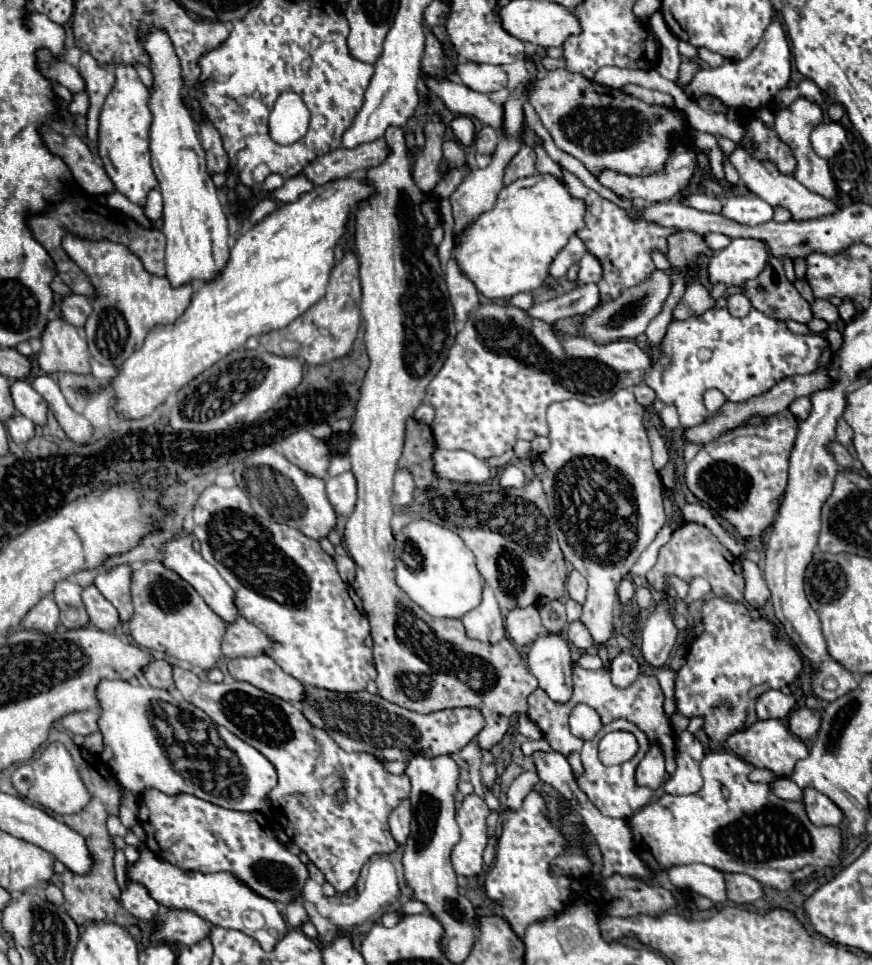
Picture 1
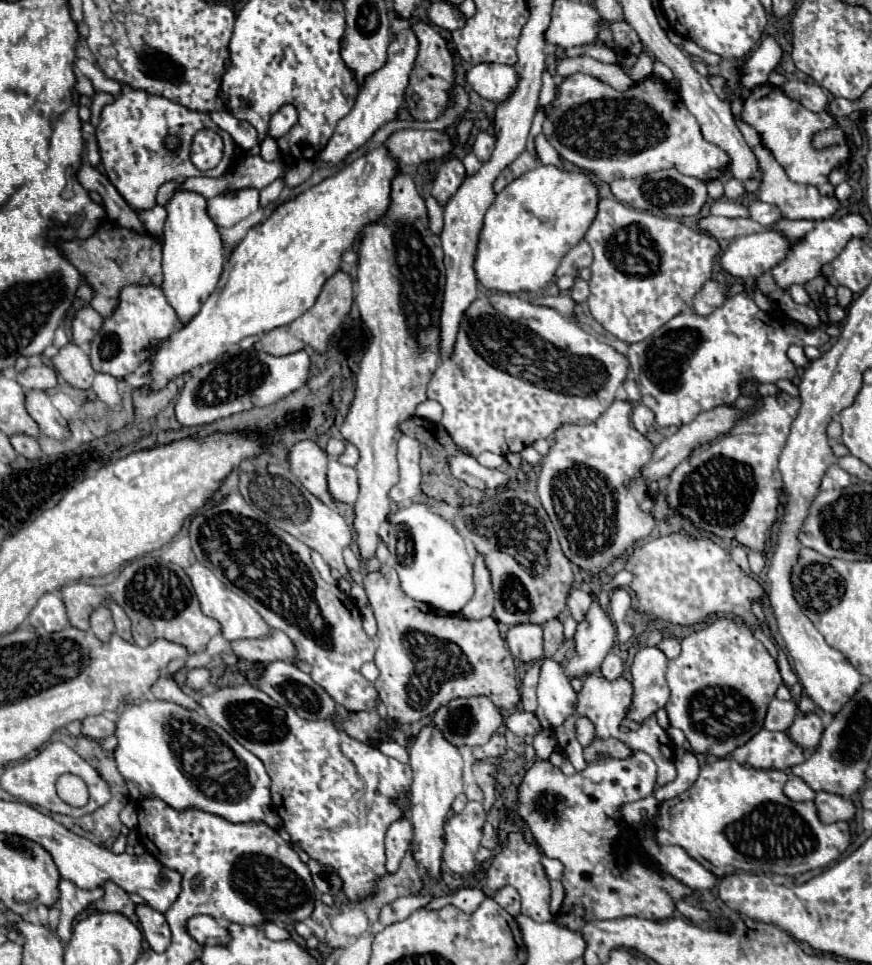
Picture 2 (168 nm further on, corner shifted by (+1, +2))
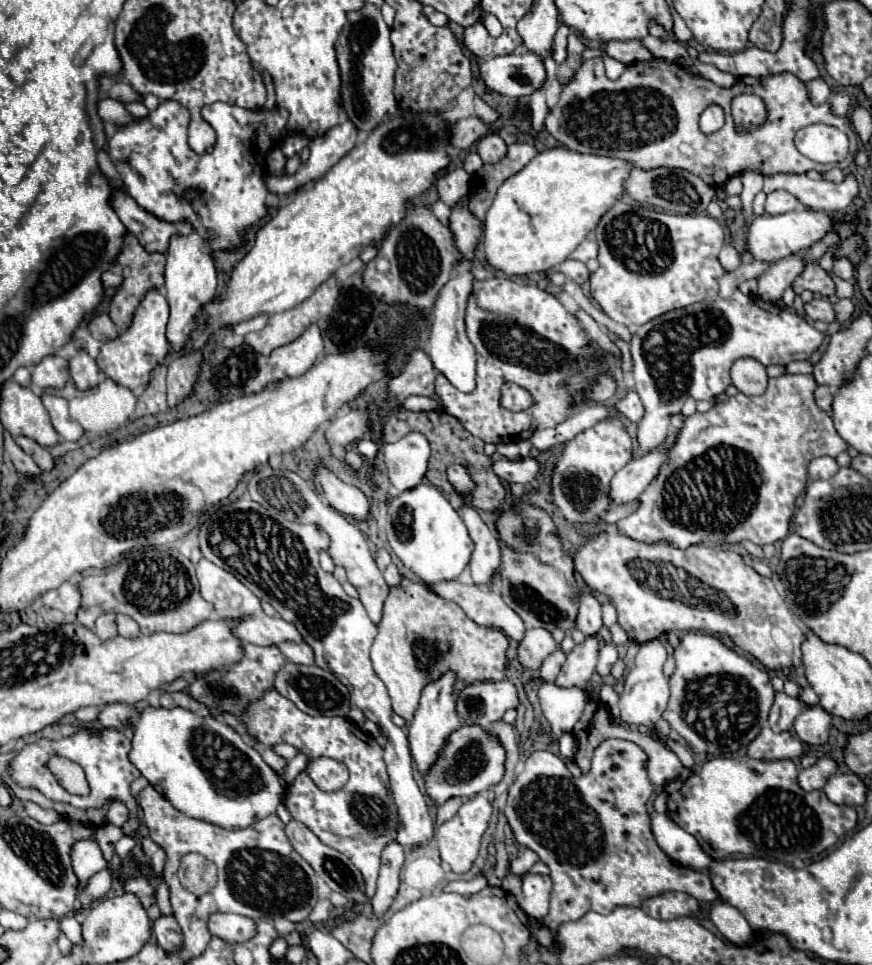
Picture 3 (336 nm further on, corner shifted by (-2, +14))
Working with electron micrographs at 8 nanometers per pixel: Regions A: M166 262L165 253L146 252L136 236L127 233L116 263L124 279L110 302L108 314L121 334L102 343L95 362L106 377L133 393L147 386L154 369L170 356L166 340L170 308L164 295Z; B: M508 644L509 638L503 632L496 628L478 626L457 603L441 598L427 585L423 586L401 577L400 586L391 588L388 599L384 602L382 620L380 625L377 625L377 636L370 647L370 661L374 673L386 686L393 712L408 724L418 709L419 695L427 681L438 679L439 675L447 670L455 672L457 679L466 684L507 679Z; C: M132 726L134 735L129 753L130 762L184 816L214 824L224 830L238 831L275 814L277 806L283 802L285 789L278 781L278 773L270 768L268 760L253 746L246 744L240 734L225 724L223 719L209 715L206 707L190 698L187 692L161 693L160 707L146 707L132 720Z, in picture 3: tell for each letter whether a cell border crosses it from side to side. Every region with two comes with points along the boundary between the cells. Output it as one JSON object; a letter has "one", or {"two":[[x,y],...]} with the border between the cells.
{"A":{"two":[[163,292],[151,289],[139,302],[134,311],[131,324],[121,333]]},"B":"one","C":{"two":[[160,707],[182,707],[203,716],[207,713]]}}

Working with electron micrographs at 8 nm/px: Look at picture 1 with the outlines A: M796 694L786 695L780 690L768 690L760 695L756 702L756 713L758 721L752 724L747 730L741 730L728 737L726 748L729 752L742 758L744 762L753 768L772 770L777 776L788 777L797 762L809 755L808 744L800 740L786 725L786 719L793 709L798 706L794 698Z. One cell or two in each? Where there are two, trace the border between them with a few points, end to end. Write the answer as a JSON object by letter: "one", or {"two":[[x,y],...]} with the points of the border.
{"A":{"two":[[758,719],[780,719],[785,722]]}}

